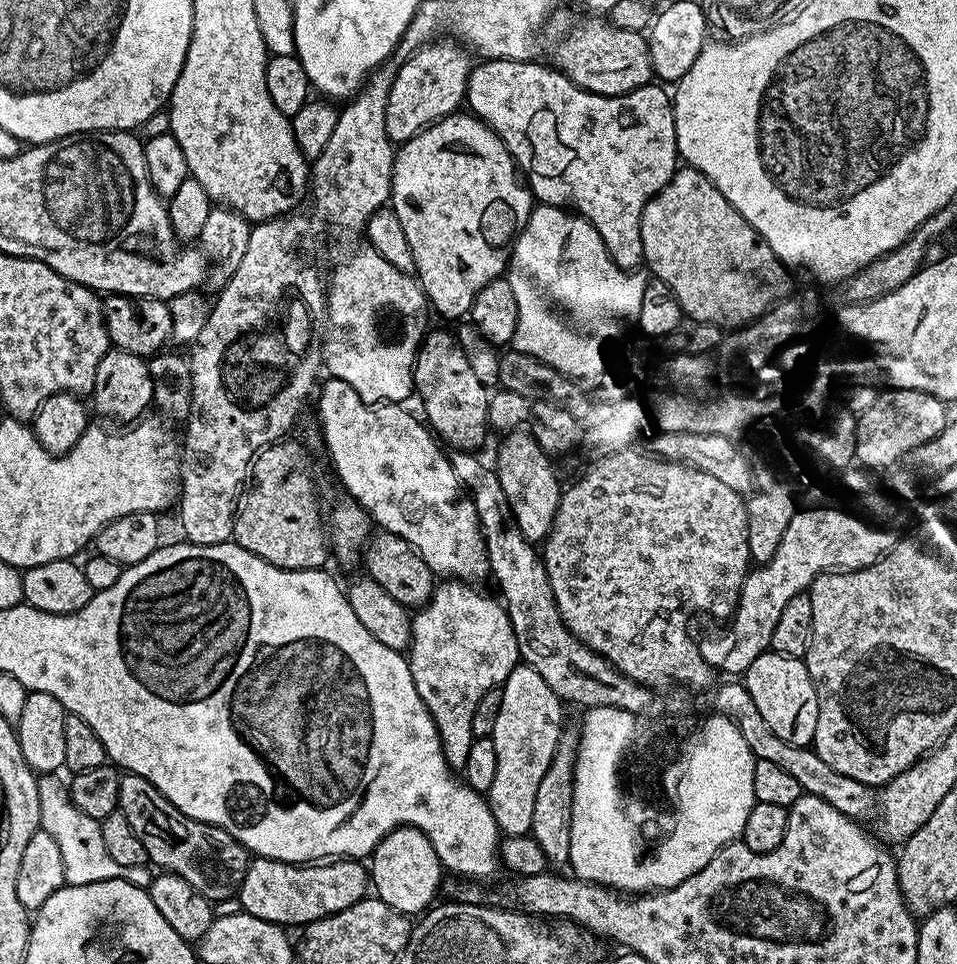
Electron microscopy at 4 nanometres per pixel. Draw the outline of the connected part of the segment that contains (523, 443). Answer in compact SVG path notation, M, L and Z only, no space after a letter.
M517 430L507 433L500 444L500 453L496 456L494 471L498 482L502 482L502 490L506 493L506 502L510 502L510 510L518 522L518 530L526 539L543 542L554 522L554 514L558 510L558 502L562 491L562 483L552 469L553 457L545 452L539 439L531 436L528 430Z

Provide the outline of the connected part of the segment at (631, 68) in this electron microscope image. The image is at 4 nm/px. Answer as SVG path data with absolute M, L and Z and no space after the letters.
M600 14L593 15L592 18L593 20L582 21L553 48L553 67L580 88L603 96L624 96L653 83L652 59L645 33L620 29Z

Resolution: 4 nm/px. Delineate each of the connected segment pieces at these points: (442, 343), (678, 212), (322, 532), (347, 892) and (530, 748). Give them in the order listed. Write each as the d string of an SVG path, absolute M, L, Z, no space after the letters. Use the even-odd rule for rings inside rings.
M429 331L420 359L416 362L415 391L420 392L424 403L423 419L429 428L445 445L461 452L475 453L488 440L490 425L488 422L489 389L478 382L474 366L470 366L462 350L459 339L448 332Z
M677 167L665 188L646 202L642 210L642 250L647 271L673 291L683 315L698 324L714 322L714 326L725 330L742 328L789 295L789 269L776 257L774 250L770 250L758 230L734 210L714 182L696 168Z
M292 439L259 449L250 469L250 483L236 510L232 540L270 566L286 570L324 568L328 556L330 560L330 536L316 497L316 472L299 442Z
M256 858L246 870L246 878L242 878L242 886L238 893L238 903L245 912L254 914L254 918L266 918L266 922L274 922L281 926L300 924L307 926L316 920L326 918L330 914L338 914L346 910L346 906L354 906L354 902L365 899L370 888L370 872L356 858L332 858L327 862L310 864L287 864L281 860L265 860Z
M523 662L506 677L500 693L502 706L498 706L498 719L490 737L498 754L498 770L486 799L504 836L527 836L534 815L534 797L542 774L550 767L550 758L554 758L560 729L566 720L565 709L554 690L538 675L538 670Z

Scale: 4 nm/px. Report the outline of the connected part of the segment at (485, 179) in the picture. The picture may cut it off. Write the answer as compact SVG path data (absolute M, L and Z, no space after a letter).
M457 110L452 115L442 118L438 122L431 124L426 130L422 130L414 138L410 138L406 143L399 145L395 149L396 157L392 167L392 194L390 197L390 207L394 214L402 222L403 233L409 243L409 250L413 252L413 262L415 264L415 275L418 277L421 288L428 298L429 305L444 318L463 319L471 313L474 306L474 298L478 298L478 290L486 286L486 282L499 280L505 275L510 259L509 245L520 235L520 231L526 226L534 207L534 197L532 189L522 179L518 171L515 156L510 154L510 150L502 142L502 138L492 129L490 124L464 110Z

